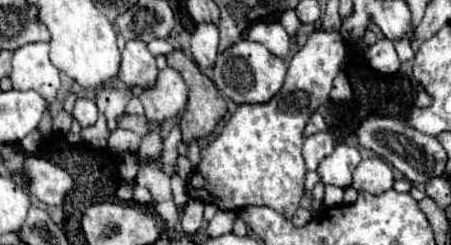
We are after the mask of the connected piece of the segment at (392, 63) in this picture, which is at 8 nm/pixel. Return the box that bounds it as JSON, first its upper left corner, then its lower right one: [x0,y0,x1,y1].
[367,38,401,74]

